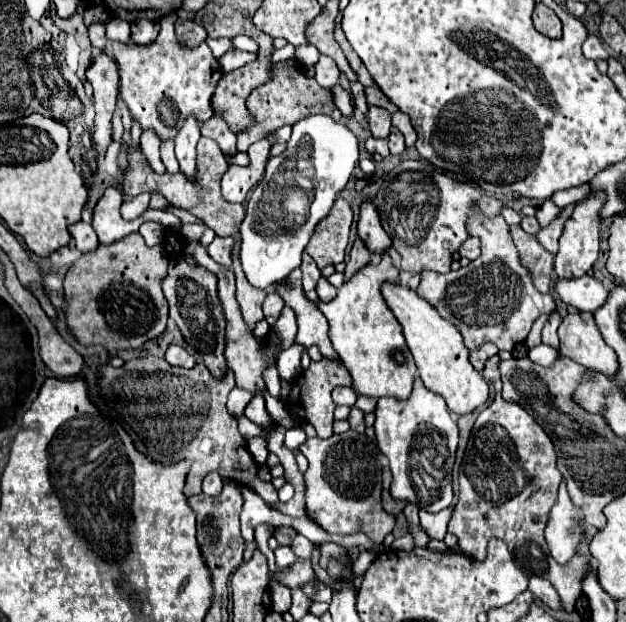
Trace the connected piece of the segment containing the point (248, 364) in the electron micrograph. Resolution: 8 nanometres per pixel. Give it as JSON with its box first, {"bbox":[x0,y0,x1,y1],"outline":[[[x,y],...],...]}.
{"bbox":[184,240,274,394],"outline":[[[184,240],[184,254],[192,256],[200,266],[204,266],[206,270],[214,272],[218,276],[218,294],[220,294],[220,300],[222,300],[222,306],[224,306],[224,316],[226,316],[226,338],[228,338],[228,346],[226,346],[226,364],[228,368],[234,372],[234,378],[236,378],[236,386],[238,388],[244,388],[244,390],[250,390],[252,394],[256,392],[262,392],[266,388],[264,380],[262,380],[262,368],[274,360],[274,356],[268,356],[266,354],[266,346],[264,344],[258,344],[254,340],[254,334],[244,334],[244,330],[248,330],[244,326],[244,320],[240,318],[240,306],[236,302],[236,296],[234,296],[234,272],[232,270],[226,270],[224,266],[220,266],[218,262],[214,262],[208,254],[208,250],[198,242],[198,240]]]}

